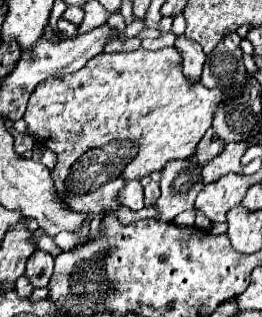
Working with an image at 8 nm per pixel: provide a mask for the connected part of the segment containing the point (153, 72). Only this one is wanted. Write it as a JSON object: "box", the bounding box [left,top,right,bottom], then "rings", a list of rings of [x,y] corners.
{"box":[25,48,233,236],"rings":[[[139,48],[135,52],[119,52],[119,54],[107,54],[107,52],[101,52],[97,56],[93,56],[81,70],[73,72],[73,74],[65,74],[65,76],[59,76],[59,78],[49,78],[49,80],[43,80],[31,94],[29,98],[29,104],[27,104],[27,112],[25,112],[25,122],[27,122],[27,132],[33,134],[39,142],[43,142],[45,148],[49,148],[51,152],[57,154],[57,162],[55,162],[55,168],[51,170],[51,178],[55,182],[55,192],[59,196],[59,200],[65,204],[65,206],[71,206],[73,212],[85,212],[85,220],[83,220],[83,226],[79,230],[75,230],[73,234],[75,236],[87,236],[89,234],[89,228],[91,228],[91,222],[97,218],[97,216],[103,216],[107,214],[107,210],[119,210],[121,208],[121,202],[119,202],[119,190],[123,188],[123,184],[131,182],[131,180],[141,180],[143,176],[149,176],[151,172],[161,172],[165,168],[167,162],[171,160],[183,160],[183,158],[189,158],[195,154],[195,146],[199,144],[199,140],[203,138],[203,134],[209,130],[211,126],[211,120],[213,120],[213,112],[217,108],[219,102],[223,102],[225,98],[229,98],[233,94],[223,94],[221,90],[207,90],[201,82],[199,84],[191,84],[185,80],[182,72],[182,58],[180,53],[175,48],[161,48],[161,50],[145,50],[145,48]]]}

